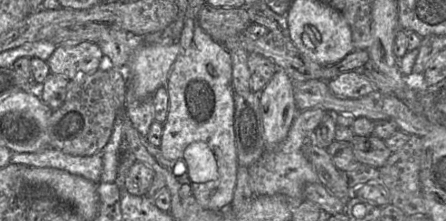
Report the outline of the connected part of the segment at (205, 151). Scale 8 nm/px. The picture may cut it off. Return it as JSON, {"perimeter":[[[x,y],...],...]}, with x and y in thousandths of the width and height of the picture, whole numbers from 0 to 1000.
{"perimeter":[[[460,643],[424,652],[410,697],[410,724],[430,824],[464,824],[489,805],[487,729],[478,683]]]}

